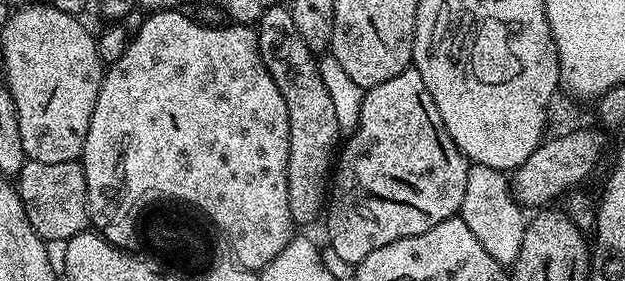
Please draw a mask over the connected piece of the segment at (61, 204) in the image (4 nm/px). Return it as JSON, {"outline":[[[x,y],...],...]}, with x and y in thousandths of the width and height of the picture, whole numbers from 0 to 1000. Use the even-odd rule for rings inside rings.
{"outline":[[[42,569],[27,630],[27,680],[40,733],[46,804],[70,861],[106,861],[125,826],[141,822],[139,651],[126,569],[110,577],[59,577]]]}

